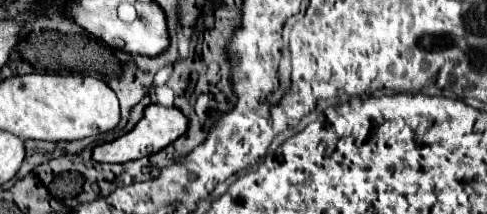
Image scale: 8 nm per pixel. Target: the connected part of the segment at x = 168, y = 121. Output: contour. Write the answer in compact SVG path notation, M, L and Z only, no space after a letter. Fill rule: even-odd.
M151 103L149 107L145 107L145 113L141 117L141 121L123 137L111 141L111 143L101 143L93 149L93 159L99 163L127 163L127 161L135 161L147 155L153 155L161 149L165 149L167 145L171 145L175 139L179 139L185 131L187 131L189 119L177 109L177 107L163 107L157 103Z

